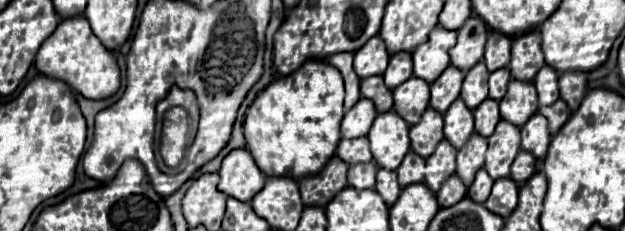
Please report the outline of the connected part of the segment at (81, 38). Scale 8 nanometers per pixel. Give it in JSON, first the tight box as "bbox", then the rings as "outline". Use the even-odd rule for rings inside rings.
{"bbox":[36,17,120,99],"outline":[[[86,17],[64,19],[36,53],[36,69],[48,77],[68,83],[86,99],[106,99],[120,89],[120,69],[114,55],[92,33]]]}

